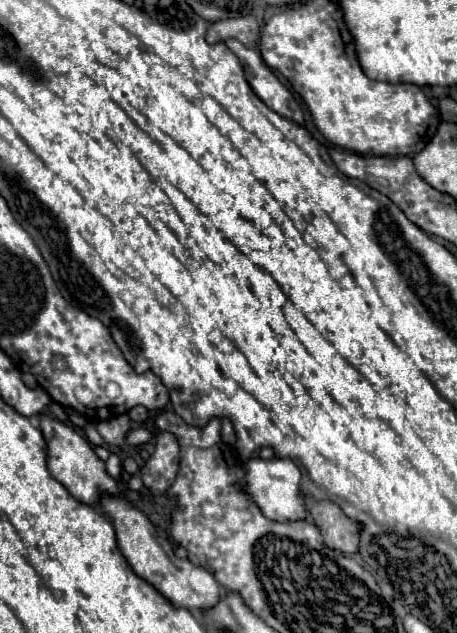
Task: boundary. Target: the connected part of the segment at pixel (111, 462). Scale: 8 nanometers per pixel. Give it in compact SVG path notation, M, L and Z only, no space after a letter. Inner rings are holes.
M110 454L110 458L106 460L106 472L116 480L122 478L122 464L120 464L120 458L116 454Z

